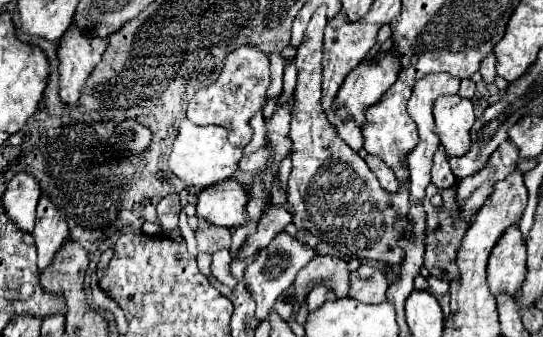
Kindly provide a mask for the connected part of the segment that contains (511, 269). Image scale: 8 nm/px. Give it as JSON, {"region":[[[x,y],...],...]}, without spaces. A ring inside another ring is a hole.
{"region":[[[517,224],[507,228],[503,236],[497,240],[487,266],[487,280],[493,294],[499,294],[501,290],[509,296],[519,290],[519,284],[523,284],[523,276],[527,276],[527,246],[525,238]]]}

